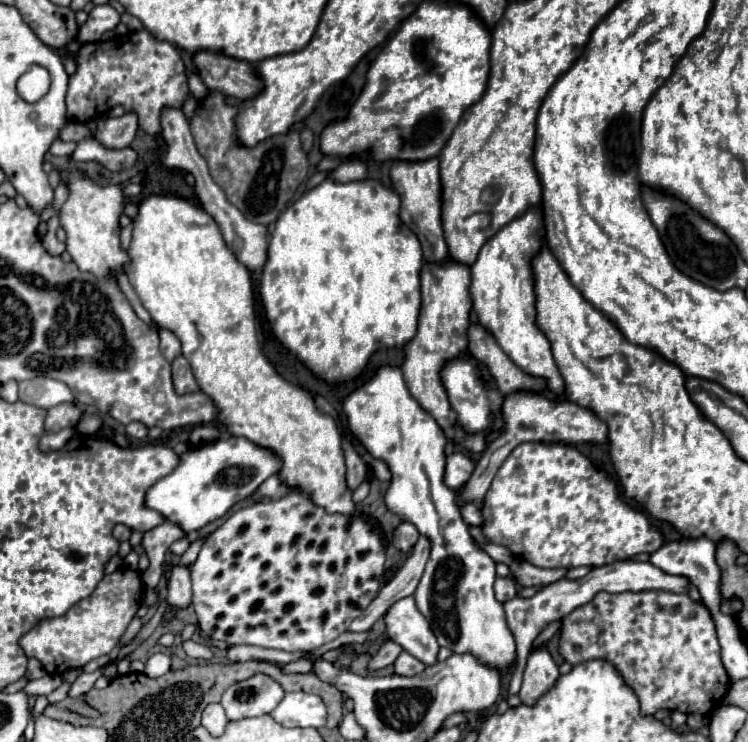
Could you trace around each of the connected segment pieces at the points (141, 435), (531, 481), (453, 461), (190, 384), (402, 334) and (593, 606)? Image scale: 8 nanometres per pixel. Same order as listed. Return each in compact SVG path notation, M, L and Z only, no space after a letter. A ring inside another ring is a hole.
M130 422L126 426L126 436L136 438L136 440L144 440L148 436L148 428L144 424L140 424L140 422Z
M524 442L520 446L514 448L514 452L508 456L508 460L500 466L498 474L494 476L492 480L492 486L484 498L484 506L482 506L482 514L484 514L484 526L482 526L482 532L486 534L486 538L494 544L500 544L500 546L506 546L516 558L522 558L538 568L576 568L576 566L604 566L604 564L610 564L610 562L616 562L616 560L628 560L636 554L650 554L654 552L656 548L662 546L662 534L650 524L648 516L644 512L638 512L636 508L628 506L620 494L618 494L618 488L614 484L614 480L610 480L606 476L604 470L600 470L590 458L586 458L584 454L580 454L576 448L572 446L564 446L564 444L548 444L548 442Z
M456 452L452 456L446 458L446 472L444 472L444 482L448 488L452 490L460 490L468 478L472 476L472 468L474 468L474 460L464 454L464 452Z
M178 356L172 362L172 380L174 380L174 388L178 394L188 394L188 392L198 390L198 384L192 376L192 368L184 356Z
M326 178L322 184L306 192L292 206L288 206L284 214L280 214L280 218L276 220L276 228L268 244L268 260L260 278L260 298L264 304L264 313L270 322L274 336L290 352L294 352L308 370L312 370L320 380L328 384L342 384L358 378L374 352L384 348L404 346L408 344L408 340L412 340L412 336L416 336L416 316L420 314L420 272L424 266L424 258L422 258L422 248L416 234L400 222L398 214L400 214L400 198L396 196L394 190L384 188L380 182L360 180L360 182L336 184L330 178Z
M666 590L622 594L600 592L592 602L576 608L576 612L562 620L558 652L572 666L588 660L608 660L638 696L642 716L652 716L658 710L682 710L686 714L710 716L730 688L730 678L720 658L720 644L712 616L702 602L690 600L688 594Z

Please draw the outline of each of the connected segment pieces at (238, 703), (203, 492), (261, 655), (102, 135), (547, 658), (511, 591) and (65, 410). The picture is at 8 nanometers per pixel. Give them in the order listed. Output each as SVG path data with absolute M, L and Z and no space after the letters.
M252 676L238 684L232 684L222 694L222 708L228 720L244 720L254 716L270 714L280 700L284 698L284 690L278 682L268 676Z
M234 436L222 438L222 440L210 442L200 448L186 450L184 454L180 454L180 462L174 468L174 472L160 478L152 488L148 488L146 506L160 512L164 516L164 520L180 526L188 534L192 530L200 530L202 526L222 518L236 502L248 498L268 476L278 474L278 470L280 470L280 460L270 450L264 450L246 438L234 438Z
M238 644L232 646L228 650L228 660L230 662L248 662L248 660L266 660L266 662L292 662L298 660L302 654L290 654L290 652L282 652L282 650L272 650L272 648L260 648L260 646L246 646L246 644Z
M126 112L120 118L98 118L96 120L96 140L108 150L128 148L136 136L138 120L136 114Z
M534 650L528 656L528 664L524 668L524 682L520 688L520 700L526 706L534 706L548 690L556 686L560 678L558 666L546 650Z
M498 578L494 582L494 594L496 594L496 600L504 602L504 600L510 600L512 596L518 596L518 584L516 584L516 578Z
M58 404L48 410L44 428L46 432L60 432L62 428L70 428L78 422L80 418L80 408L76 404Z

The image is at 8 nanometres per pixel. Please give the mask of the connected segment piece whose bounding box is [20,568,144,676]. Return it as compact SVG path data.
M116 570L106 574L96 590L74 604L66 614L58 618L40 620L30 632L20 638L20 646L28 658L36 658L48 674L62 676L66 670L82 668L98 656L110 654L126 632L130 620L136 616L144 596L144 584L136 570Z

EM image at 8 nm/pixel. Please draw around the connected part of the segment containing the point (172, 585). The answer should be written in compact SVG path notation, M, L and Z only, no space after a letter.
M176 564L170 570L168 578L168 602L178 608L186 608L190 604L192 590L190 590L190 572L186 566Z

